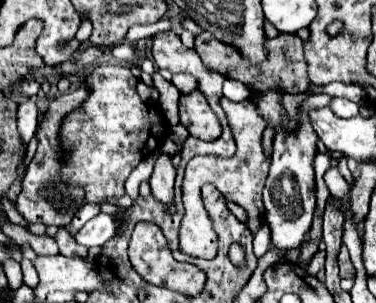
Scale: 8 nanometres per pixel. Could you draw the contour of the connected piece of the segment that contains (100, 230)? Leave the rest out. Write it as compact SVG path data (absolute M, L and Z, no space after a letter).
M98 214L96 218L92 218L90 222L86 222L72 238L86 246L86 248L92 248L92 246L102 246L106 244L106 240L110 240L110 236L116 232L114 228L114 218L110 214Z

